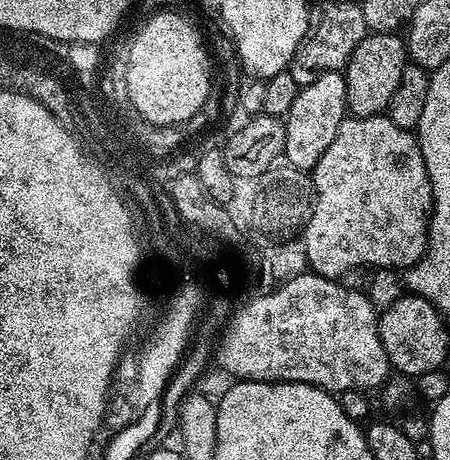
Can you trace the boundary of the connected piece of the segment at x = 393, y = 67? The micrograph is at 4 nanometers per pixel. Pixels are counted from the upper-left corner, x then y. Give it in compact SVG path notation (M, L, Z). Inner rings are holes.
M372 33L357 43L357 51L349 59L347 79L347 111L352 117L378 117L386 114L387 104L401 83L401 71L409 64L407 46L402 36L395 33Z

